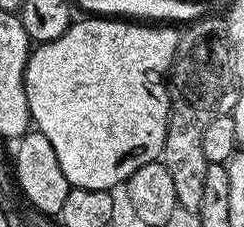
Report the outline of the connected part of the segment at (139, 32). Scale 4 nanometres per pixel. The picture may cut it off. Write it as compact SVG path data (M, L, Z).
M84 17L84 20L73 22L72 26L58 37L58 41L39 44L29 54L26 73L24 74L24 88L26 101L32 114L32 123L35 130L42 132L46 141L54 145L54 153L58 157L58 165L62 165L62 173L66 173L69 188L81 187L82 189L102 189L111 191L114 187L127 184L128 178L142 165L155 163L163 156L166 129L168 128L168 84L166 76L172 59L180 44L181 32L172 25L145 25L140 21L121 21L116 17Z

